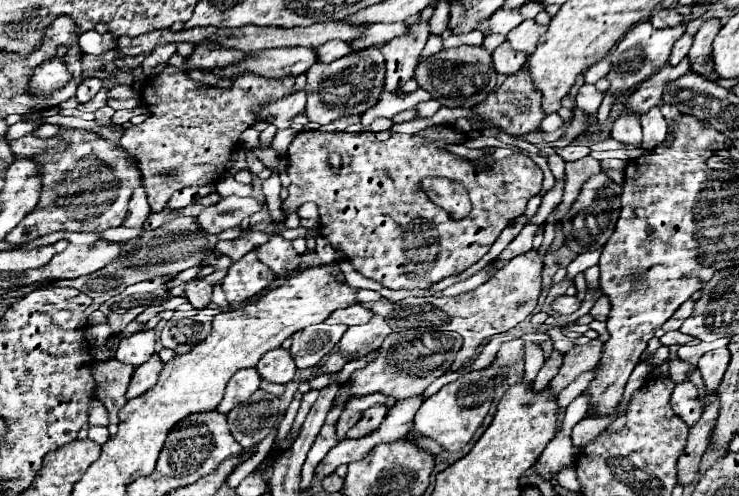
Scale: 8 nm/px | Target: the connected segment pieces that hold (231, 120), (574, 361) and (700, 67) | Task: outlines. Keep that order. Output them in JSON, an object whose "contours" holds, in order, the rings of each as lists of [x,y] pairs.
{"contours":[[[[175,70],[173,76],[157,76],[143,88],[143,102],[153,114],[143,124],[127,128],[119,146],[137,160],[139,170],[143,174],[143,186],[147,190],[153,212],[165,210],[173,192],[179,192],[187,186],[203,186],[203,184],[217,182],[225,172],[233,148],[237,146],[239,134],[255,124],[255,106],[261,102],[271,102],[287,96],[293,88],[293,78],[271,80],[255,74],[243,74],[239,78],[233,78],[233,84],[235,86],[231,90],[215,88],[215,86],[205,88],[201,84],[195,84],[185,72]]],[[[594,320],[589,324],[590,329],[595,330],[599,334],[597,340],[591,340],[583,346],[573,346],[563,360],[563,366],[559,370],[559,374],[551,380],[551,392],[557,396],[567,384],[571,384],[579,374],[593,370],[599,364],[601,358],[601,348],[609,339],[609,334],[606,329],[606,323]]],[[[717,18],[705,20],[705,24],[703,24],[703,28],[697,32],[695,42],[693,42],[693,48],[691,48],[691,52],[689,52],[691,70],[697,72],[697,74],[701,74],[701,76],[709,76],[711,80],[719,80],[719,78],[721,78],[721,76],[717,76],[717,72],[715,72],[715,68],[713,68],[713,56],[711,56],[711,52],[713,52],[711,44],[713,44],[717,32],[721,30],[721,26],[723,26],[723,24],[721,24],[721,20],[717,20]]]]}

